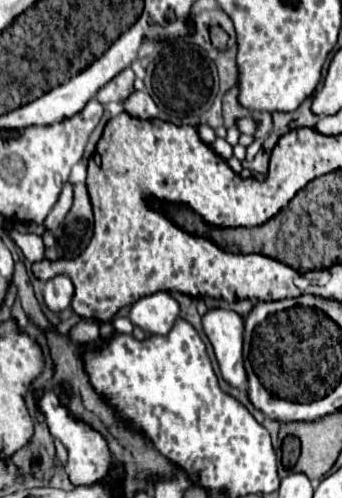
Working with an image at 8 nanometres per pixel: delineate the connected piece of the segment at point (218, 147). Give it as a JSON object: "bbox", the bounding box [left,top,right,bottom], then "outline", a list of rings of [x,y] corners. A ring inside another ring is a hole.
{"bbox":[211,139,233,159],"outline":[[[217,139],[211,147],[213,147],[213,151],[215,151],[217,155],[221,155],[223,159],[233,157],[233,145],[231,145],[227,139]]]}

